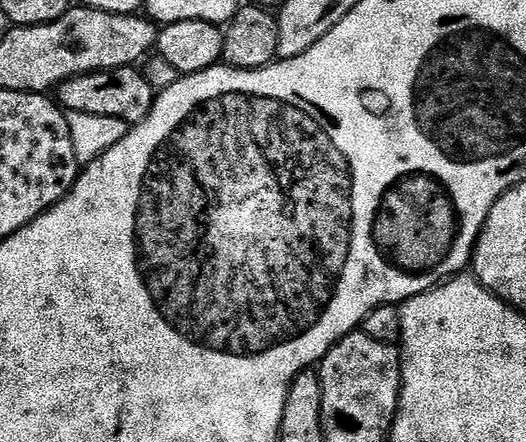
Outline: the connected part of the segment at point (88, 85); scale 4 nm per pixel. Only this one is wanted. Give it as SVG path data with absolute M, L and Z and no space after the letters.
M136 66L114 68L111 72L87 72L84 76L64 81L54 92L60 107L68 112L85 112L91 116L125 120L130 126L144 121L150 114L157 95L157 89L146 82L143 71Z

